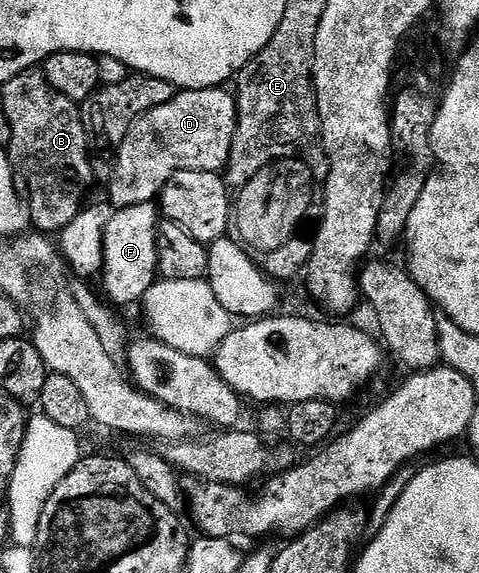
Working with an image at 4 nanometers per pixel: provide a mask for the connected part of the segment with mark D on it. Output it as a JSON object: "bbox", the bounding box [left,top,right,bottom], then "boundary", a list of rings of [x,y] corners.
{"bbox":[110,88,239,207],"boundary":[[[227,88],[209,90],[180,89],[165,104],[139,115],[135,122],[122,135],[123,143],[115,154],[115,175],[112,176],[110,201],[116,207],[136,206],[155,202],[160,197],[163,185],[179,170],[204,170],[219,172],[230,163],[233,136],[239,119],[239,107],[234,93]]]}

